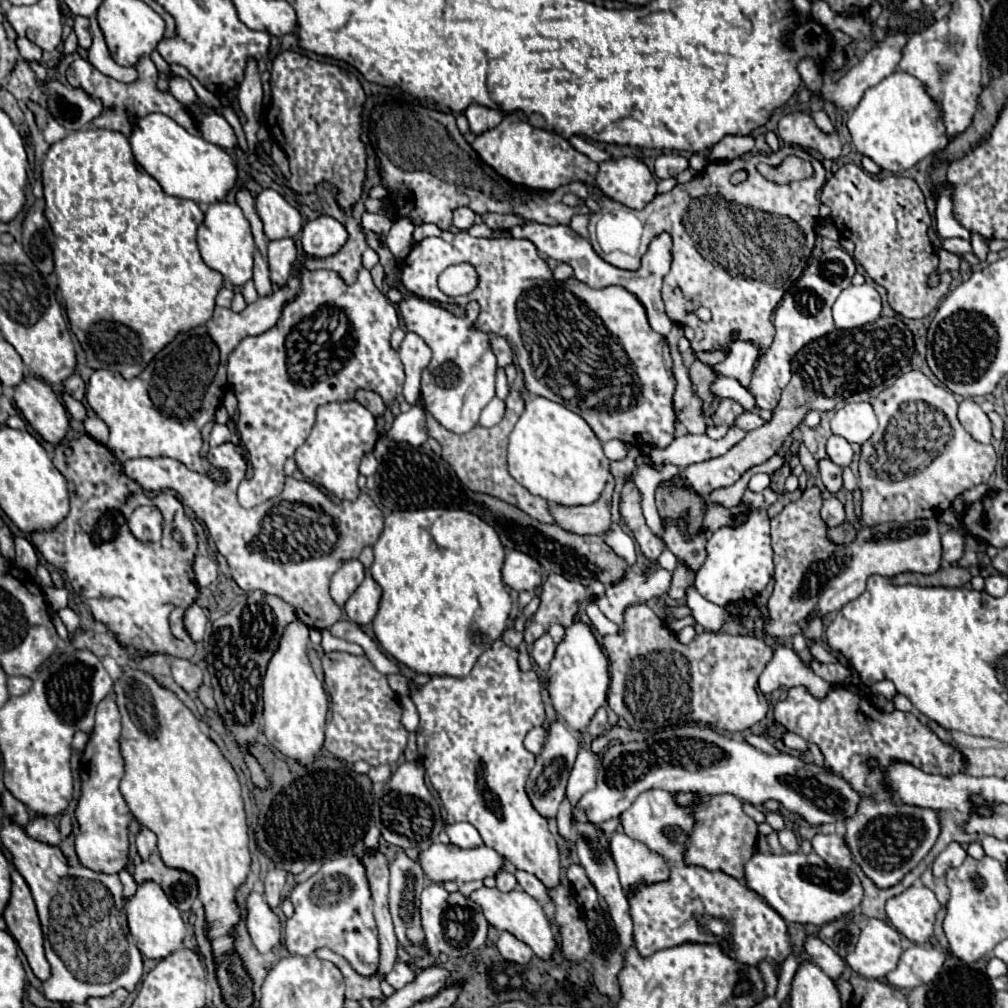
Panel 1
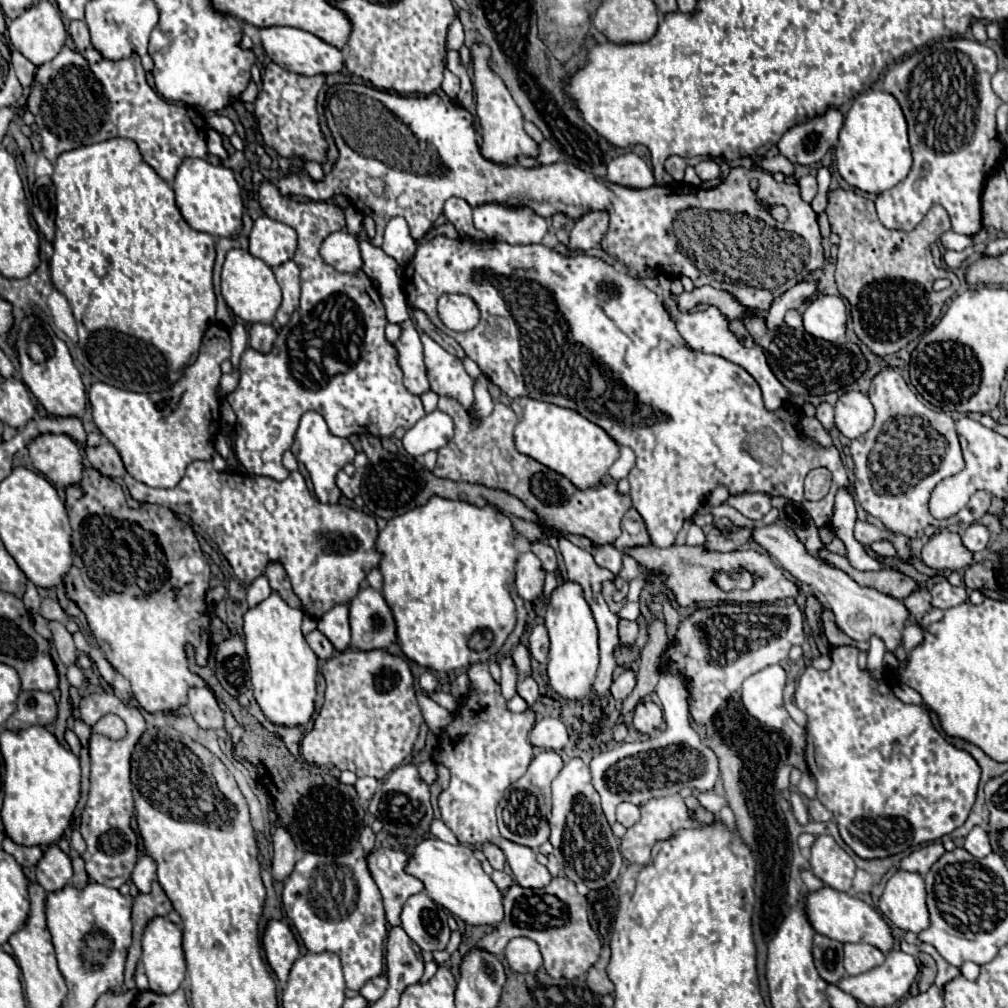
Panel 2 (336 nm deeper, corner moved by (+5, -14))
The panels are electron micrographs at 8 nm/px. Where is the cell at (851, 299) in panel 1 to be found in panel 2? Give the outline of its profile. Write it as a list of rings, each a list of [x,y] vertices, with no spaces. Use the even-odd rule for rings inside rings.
[[[822,296],[808,302],[804,314],[804,330],[826,342],[844,338],[846,332],[846,306],[840,296]]]

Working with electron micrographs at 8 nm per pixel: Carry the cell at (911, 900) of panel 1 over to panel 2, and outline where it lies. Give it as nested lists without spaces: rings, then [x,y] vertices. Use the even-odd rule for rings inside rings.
[[[898,870],[884,886],[878,908],[904,932],[912,930],[918,934],[930,926],[924,878],[918,872]]]

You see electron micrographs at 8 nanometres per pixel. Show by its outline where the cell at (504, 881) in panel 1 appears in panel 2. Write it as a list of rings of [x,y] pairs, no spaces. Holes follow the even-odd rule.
[[[494,870],[494,872],[492,872],[492,880],[494,880],[494,884],[500,888],[500,892],[506,892],[506,890],[514,884],[512,876],[510,876],[508,872],[504,872],[504,870]]]

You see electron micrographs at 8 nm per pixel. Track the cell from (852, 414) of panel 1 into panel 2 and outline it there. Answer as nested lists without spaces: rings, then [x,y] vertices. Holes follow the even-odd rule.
[[[856,390],[844,392],[838,398],[834,410],[836,410],[836,428],[850,440],[866,434],[872,428],[876,414],[870,398]]]

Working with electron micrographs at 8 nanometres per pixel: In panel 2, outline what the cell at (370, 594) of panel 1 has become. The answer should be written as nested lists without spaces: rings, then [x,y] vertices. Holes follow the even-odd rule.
[[[364,586],[350,602],[350,628],[352,646],[358,650],[388,648],[396,642],[394,616],[384,596],[370,586]]]

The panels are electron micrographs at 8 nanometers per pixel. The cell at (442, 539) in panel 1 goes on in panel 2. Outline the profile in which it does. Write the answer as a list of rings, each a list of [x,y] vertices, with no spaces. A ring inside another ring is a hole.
[[[432,496],[424,506],[412,508],[410,512],[404,512],[402,516],[394,516],[392,520],[388,520],[386,528],[379,532],[378,535],[378,550],[384,554],[380,560],[380,572],[384,576],[384,598],[388,602],[388,606],[392,608],[394,620],[396,620],[396,632],[398,632],[398,642],[402,652],[418,662],[420,666],[438,670],[438,672],[448,672],[448,670],[458,670],[458,668],[468,668],[476,662],[488,662],[490,656],[496,656],[498,650],[504,646],[506,638],[512,634],[514,626],[516,626],[516,606],[512,602],[510,590],[508,586],[514,584],[514,566],[516,566],[516,558],[518,552],[512,548],[514,542],[514,528],[508,516],[504,516],[502,512],[494,510],[492,506],[474,506],[466,500],[446,500],[440,496]]]

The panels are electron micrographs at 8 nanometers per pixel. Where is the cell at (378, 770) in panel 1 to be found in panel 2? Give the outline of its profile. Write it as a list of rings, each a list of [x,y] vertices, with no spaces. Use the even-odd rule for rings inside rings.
[[[358,778],[356,784],[354,784],[354,788],[356,788],[360,800],[370,800],[370,798],[374,796],[378,784],[380,784],[380,782],[378,782],[376,778]]]

